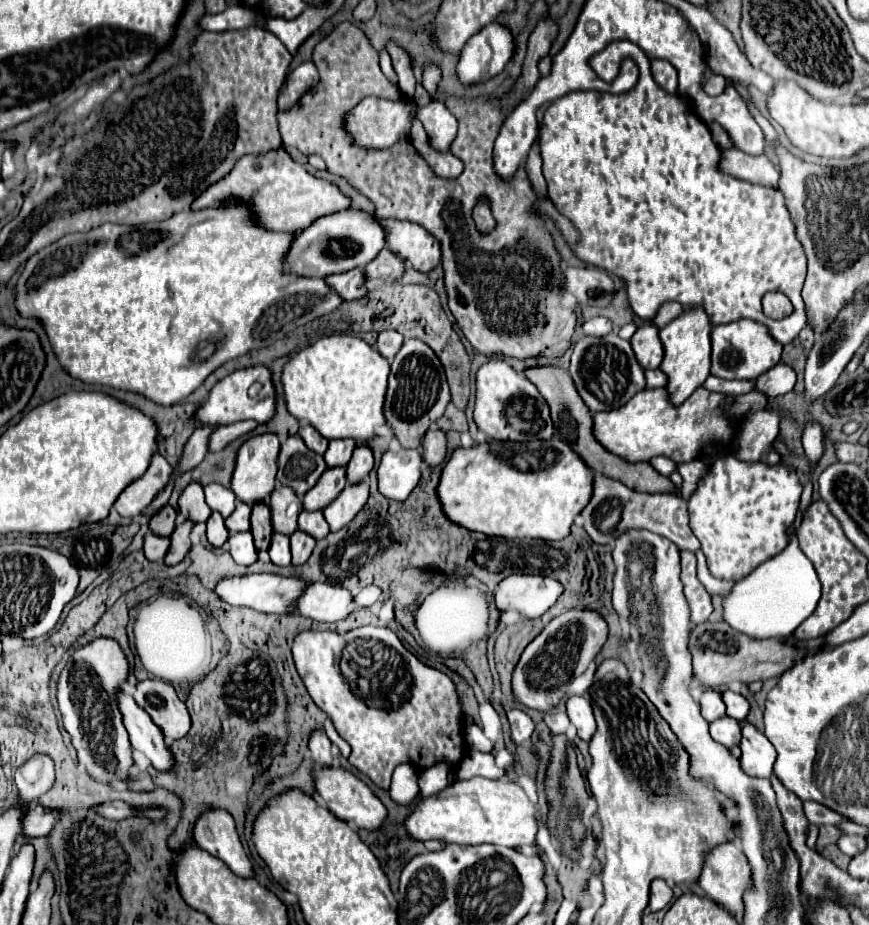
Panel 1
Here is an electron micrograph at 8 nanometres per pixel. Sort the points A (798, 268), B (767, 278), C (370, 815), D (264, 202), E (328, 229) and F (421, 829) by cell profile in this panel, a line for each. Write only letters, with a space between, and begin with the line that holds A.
A B
C
D
E
F

